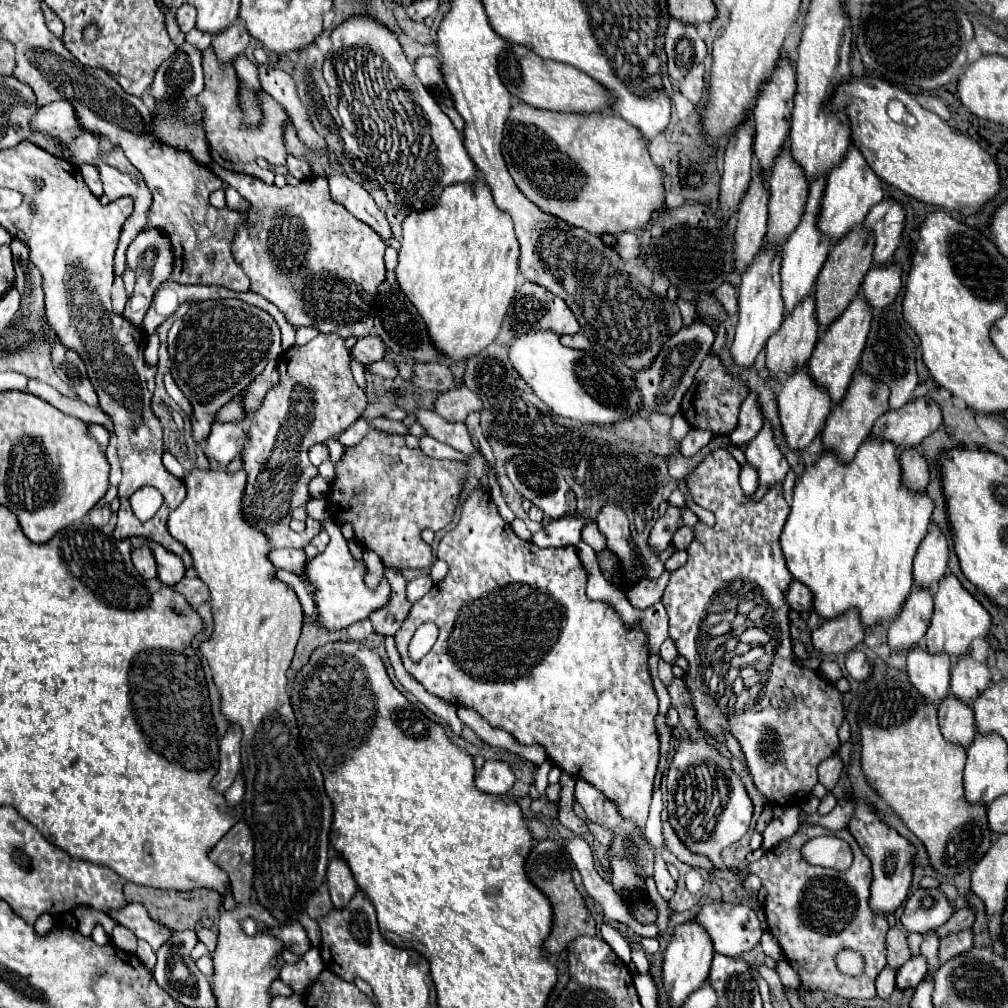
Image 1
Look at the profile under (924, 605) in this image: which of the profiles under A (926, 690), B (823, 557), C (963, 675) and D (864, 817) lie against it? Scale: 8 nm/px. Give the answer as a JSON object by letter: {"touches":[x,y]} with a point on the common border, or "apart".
{"A":{"touches":[914,646]},"B":{"touches":[901,604]},"C":"apart","D":"apart"}

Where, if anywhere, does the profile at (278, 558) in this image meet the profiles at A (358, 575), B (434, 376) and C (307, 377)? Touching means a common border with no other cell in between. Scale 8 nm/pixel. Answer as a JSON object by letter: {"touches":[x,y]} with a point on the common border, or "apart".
{"A":{"touches":[305,568]},"B":"apart","C":{"touches":[287,547]}}

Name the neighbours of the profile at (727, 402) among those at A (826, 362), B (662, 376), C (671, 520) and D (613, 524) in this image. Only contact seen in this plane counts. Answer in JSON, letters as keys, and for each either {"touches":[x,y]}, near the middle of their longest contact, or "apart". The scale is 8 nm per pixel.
{"A":"apart","B":{"touches":[693,379]},"C":"apart","D":"apart"}

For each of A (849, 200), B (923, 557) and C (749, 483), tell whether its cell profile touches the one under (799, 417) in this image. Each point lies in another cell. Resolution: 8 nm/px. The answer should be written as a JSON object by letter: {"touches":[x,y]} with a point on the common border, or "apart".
{"A":"apart","B":"apart","C":"apart"}

